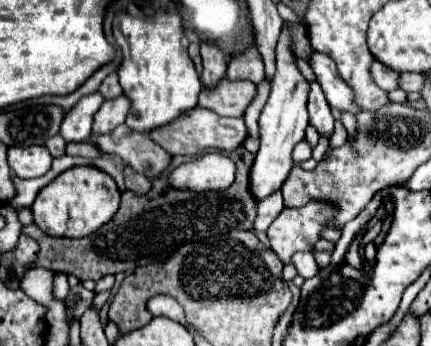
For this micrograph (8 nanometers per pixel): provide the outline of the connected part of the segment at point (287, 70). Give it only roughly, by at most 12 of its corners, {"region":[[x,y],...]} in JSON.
{"region":[[287,28],[259,118],[261,148],[249,190],[281,190],[291,152],[305,138],[309,84],[297,70]]}

